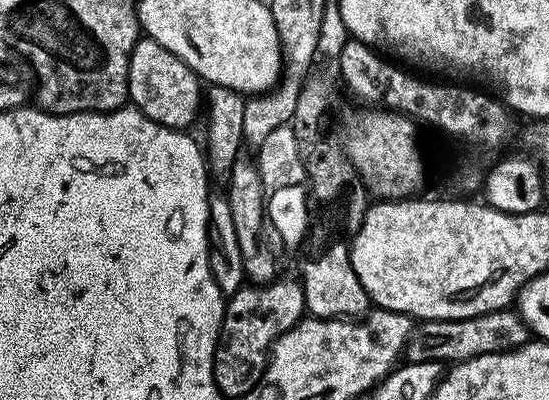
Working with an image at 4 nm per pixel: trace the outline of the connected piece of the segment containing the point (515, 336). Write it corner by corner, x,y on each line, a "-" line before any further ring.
506,308
463,320
422,321
405,342
403,354
411,362
452,364
466,362
475,356
518,350
530,341
530,338
529,329
521,315
516,309

